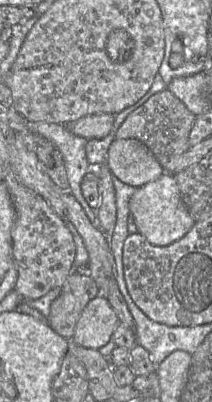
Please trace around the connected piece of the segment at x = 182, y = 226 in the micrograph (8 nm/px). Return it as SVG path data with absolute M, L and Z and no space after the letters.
M164 172L158 179L136 189L129 200L129 210L138 233L155 246L167 246L185 236L195 224L184 205L175 176Z

